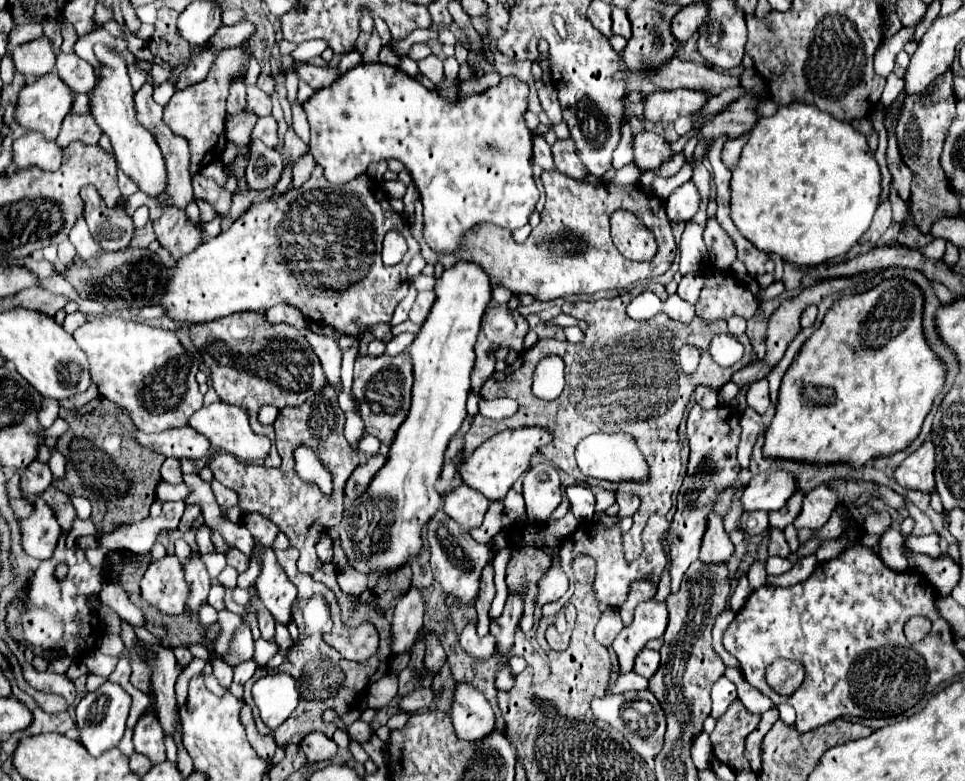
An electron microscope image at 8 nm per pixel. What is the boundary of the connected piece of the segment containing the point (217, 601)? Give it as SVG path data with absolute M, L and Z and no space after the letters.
M213 583L213 585L211 585L211 591L209 591L209 603L211 603L217 611L225 609L223 595L225 595L225 587L221 587L219 583Z

